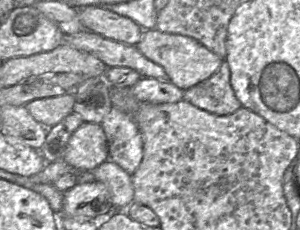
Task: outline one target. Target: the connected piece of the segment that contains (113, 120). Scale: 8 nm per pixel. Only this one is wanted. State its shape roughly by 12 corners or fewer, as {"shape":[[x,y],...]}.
{"shape":[[116,107],[100,124],[109,159],[132,176],[143,159],[137,124]]}

